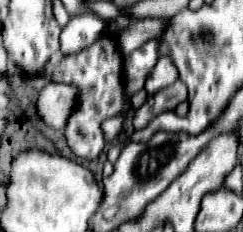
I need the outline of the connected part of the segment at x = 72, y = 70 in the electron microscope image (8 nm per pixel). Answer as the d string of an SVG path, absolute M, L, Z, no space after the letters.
M101 35L89 49L83 49L75 55L65 55L57 65L53 65L49 73L51 83L65 83L77 87L75 109L65 127L67 147L81 159L97 159L101 149L105 147L101 123L115 115L127 115L131 109L131 97L125 91L123 77L123 55L113 37Z

